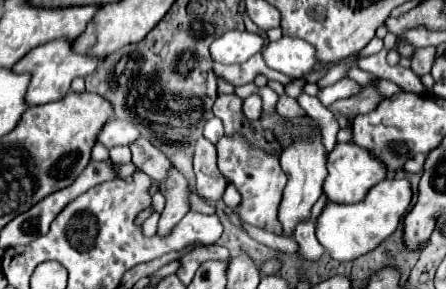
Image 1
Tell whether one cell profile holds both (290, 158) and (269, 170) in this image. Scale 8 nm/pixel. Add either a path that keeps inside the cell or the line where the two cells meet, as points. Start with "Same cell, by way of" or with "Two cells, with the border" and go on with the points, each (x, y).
Two cells, with the border (280, 157), (281, 167), (286, 175), (286, 185), (284, 190), (282, 190), (282, 201), (278, 206), (278, 220), (282, 225), (282, 235)

